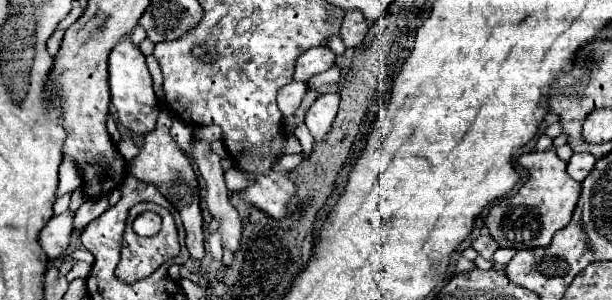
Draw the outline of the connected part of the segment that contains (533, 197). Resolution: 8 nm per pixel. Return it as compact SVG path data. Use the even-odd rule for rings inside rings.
M555 151L525 153L519 157L519 165L529 167L529 179L515 195L503 197L491 207L485 219L485 227L489 229L491 237L499 243L499 247L545 247L551 243L555 231L569 225L581 193L581 183L569 177L567 161L559 159Z

